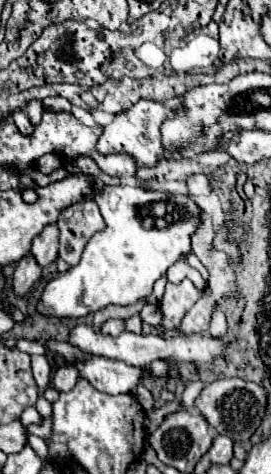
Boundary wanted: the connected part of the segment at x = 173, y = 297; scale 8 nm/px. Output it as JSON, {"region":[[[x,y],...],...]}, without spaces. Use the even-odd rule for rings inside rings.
{"region":[[[184,279],[182,283],[174,285],[174,283],[166,283],[166,293],[160,299],[158,307],[162,311],[162,327],[166,331],[178,329],[178,323],[182,321],[182,317],[190,311],[190,307],[204,295],[202,289],[194,287],[192,281]]]}

